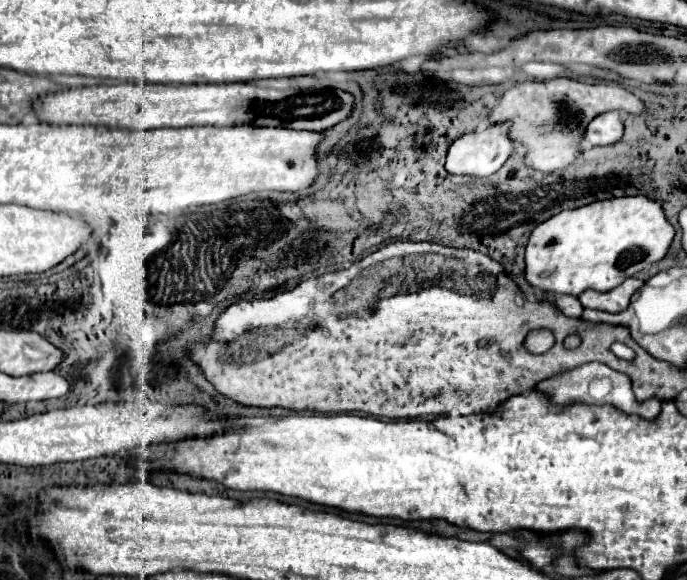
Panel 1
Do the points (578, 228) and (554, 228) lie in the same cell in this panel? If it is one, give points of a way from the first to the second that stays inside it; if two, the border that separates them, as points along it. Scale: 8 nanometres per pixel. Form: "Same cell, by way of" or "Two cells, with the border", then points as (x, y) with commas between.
Same cell, by way of (566, 230)

